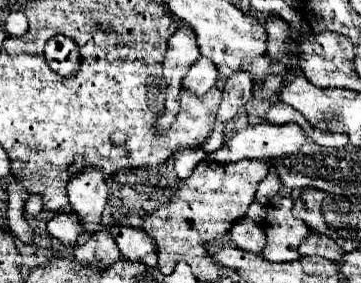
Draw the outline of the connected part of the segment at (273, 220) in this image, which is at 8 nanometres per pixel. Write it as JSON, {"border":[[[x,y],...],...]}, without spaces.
{"border":[[[290,196],[272,200],[266,206],[266,246],[260,256],[268,262],[294,262],[300,258],[298,246],[310,230],[304,220],[292,214],[292,208],[294,200]]]}

